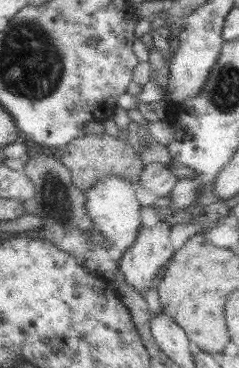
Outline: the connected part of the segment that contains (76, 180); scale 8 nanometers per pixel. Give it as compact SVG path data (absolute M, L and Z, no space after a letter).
M87 133L80 138L70 141L64 156L59 160L63 166L70 169L73 183L82 191L86 192L92 185L95 185L101 178L116 175L136 184L143 171L143 163L132 147L123 138L115 137L107 133Z

